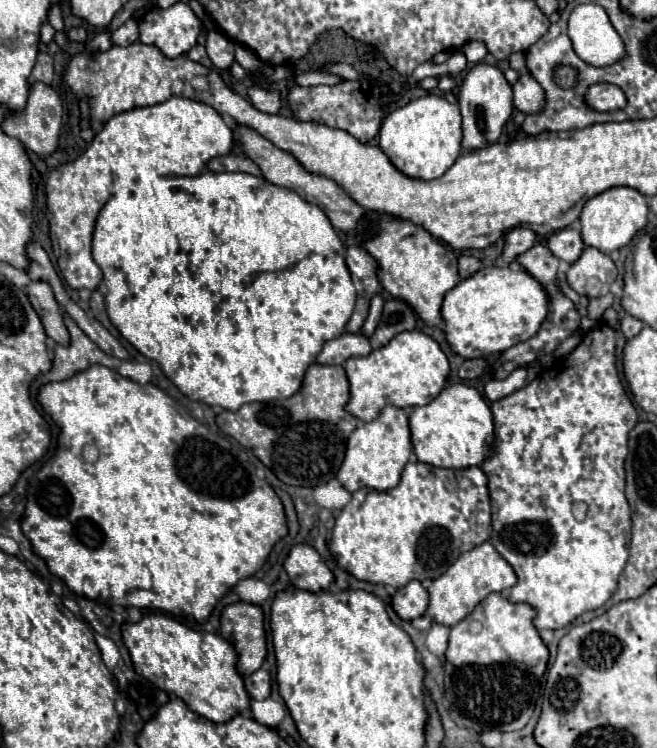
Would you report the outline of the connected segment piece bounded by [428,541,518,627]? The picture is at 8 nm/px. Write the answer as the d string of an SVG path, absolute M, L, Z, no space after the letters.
M486 541L478 547L462 553L460 559L452 567L448 567L448 571L444 575L440 575L438 579L432 581L432 585L428 587L428 593L430 593L428 613L434 617L436 623L446 625L446 627L454 627L458 621L468 617L484 597L488 597L494 591L506 591L506 589L514 587L516 581L518 579L516 579L514 569Z

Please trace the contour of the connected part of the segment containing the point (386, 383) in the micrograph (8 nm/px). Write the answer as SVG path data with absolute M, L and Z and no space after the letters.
M404 331L398 333L388 345L366 357L350 357L344 363L344 371L350 381L348 413L360 421L372 421L386 405L396 405L402 409L428 405L444 389L450 365L448 357L432 337L422 331Z

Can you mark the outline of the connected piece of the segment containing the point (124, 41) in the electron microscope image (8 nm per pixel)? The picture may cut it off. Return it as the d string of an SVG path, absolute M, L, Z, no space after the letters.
M128 19L122 27L118 27L116 31L112 31L110 35L110 41L114 45L130 45L130 43L136 43L138 41L138 23L134 19Z

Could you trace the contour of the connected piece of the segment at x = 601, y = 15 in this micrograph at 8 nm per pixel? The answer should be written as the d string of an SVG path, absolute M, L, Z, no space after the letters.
M578 5L570 15L576 55L592 67L608 67L626 57L626 47L600 5Z

